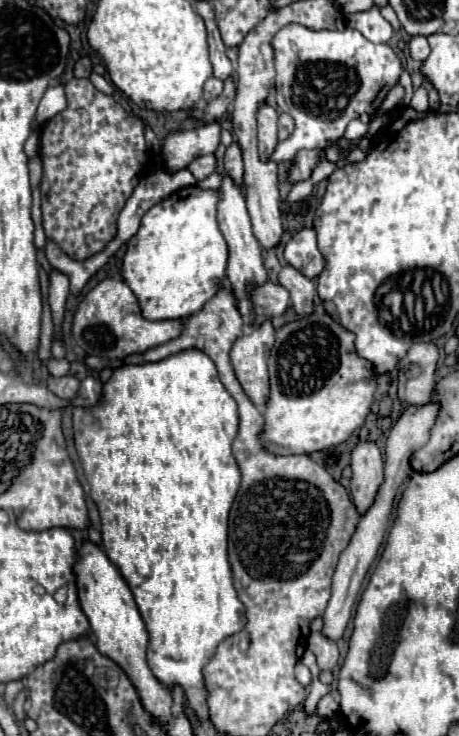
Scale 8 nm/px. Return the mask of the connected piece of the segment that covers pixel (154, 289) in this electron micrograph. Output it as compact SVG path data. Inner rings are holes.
M185 187L179 193L173 193L171 197L153 205L143 215L139 231L127 243L121 275L123 281L129 285L129 289L135 293L141 307L141 315L145 315L145 319L149 321L185 319L197 313L217 293L219 283L225 279L227 269L227 243L219 231L219 223L215 217L217 203L219 203L217 191Z

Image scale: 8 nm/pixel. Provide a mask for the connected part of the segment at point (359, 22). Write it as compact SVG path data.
M376 5L367 11L349 13L349 15L345 15L345 19L347 19L347 27L361 31L373 43L387 43L393 35L389 21L383 19L383 15Z

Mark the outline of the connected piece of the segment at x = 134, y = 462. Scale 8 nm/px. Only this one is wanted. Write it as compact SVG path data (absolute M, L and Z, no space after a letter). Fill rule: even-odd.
M185 349L175 355L169 355L163 361L157 363L143 363L143 365L123 365L113 371L107 383L103 383L103 391L99 401L93 407L87 409L73 409L73 433L75 433L75 447L85 471L85 477L91 487L91 499L95 501L99 515L101 515L101 535L103 535L103 549L111 563L119 569L121 577L129 585L135 603L139 607L139 613L145 621L147 633L149 633L149 649L147 649L147 659L153 675L161 683L179 683L185 689L185 695L189 699L191 709L199 715L199 719L207 719L207 689L203 683L203 665L213 657L217 645L227 639L229 635L237 633L243 629L246 623L245 607L237 599L235 587L233 587L233 577L231 577L231 567L227 561L227 517L231 503L237 495L241 473L239 467L233 459L231 453L231 443L237 435L239 427L239 417L237 417L237 403L235 399L227 393L223 383L219 381L217 369L213 361L201 351L201 349Z

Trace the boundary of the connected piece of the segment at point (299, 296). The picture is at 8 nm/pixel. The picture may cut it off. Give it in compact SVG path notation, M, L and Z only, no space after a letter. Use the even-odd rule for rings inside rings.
M285 265L279 273L279 283L291 293L291 307L297 315L309 315L313 311L315 285L301 271L291 265Z

